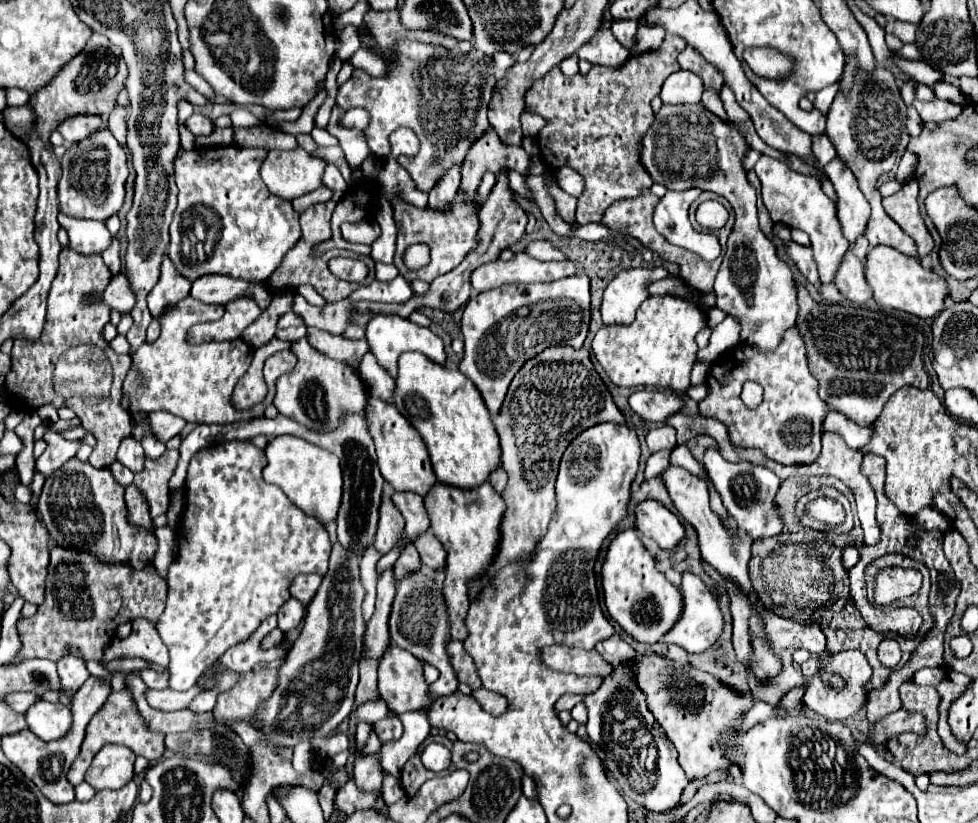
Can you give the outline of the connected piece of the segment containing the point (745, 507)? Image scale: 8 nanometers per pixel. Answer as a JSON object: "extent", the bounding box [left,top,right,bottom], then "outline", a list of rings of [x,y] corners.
{"extent":[704,447,784,539],"outline":[[[714,447],[706,449],[704,467],[706,467],[708,477],[714,483],[716,491],[720,493],[726,511],[734,517],[734,521],[738,523],[740,531],[750,533],[754,539],[772,537],[772,535],[782,531],[784,523],[774,513],[774,505],[772,505],[774,495],[776,495],[776,491],[780,487],[780,479],[770,469],[766,469],[762,465],[752,465],[748,461],[730,463],[730,461],[722,459],[722,455]]]}

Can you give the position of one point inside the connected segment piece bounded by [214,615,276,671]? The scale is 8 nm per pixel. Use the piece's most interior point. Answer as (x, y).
(240, 657)

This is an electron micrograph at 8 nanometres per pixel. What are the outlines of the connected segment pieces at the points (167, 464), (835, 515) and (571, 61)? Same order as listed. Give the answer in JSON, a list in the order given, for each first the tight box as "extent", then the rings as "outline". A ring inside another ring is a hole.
[{"extent":[134,449,178,517],"outline":[[[166,449],[160,461],[148,461],[148,467],[144,467],[140,473],[134,475],[134,483],[140,489],[144,489],[144,495],[148,497],[152,517],[160,517],[168,509],[168,497],[170,497],[168,481],[176,471],[176,463],[178,463],[178,451]]]},{"extent":[806,497,846,527],"outline":[[[818,497],[818,499],[810,501],[806,505],[806,515],[810,515],[812,519],[822,521],[826,525],[832,525],[832,527],[842,525],[844,523],[844,517],[846,517],[844,507],[838,501],[828,499],[828,497]]]},{"extent":[560,55,578,77],"outline":[[[572,55],[572,57],[564,59],[564,61],[560,63],[560,69],[562,69],[562,73],[564,73],[566,77],[574,77],[574,75],[578,73],[578,57]]]}]

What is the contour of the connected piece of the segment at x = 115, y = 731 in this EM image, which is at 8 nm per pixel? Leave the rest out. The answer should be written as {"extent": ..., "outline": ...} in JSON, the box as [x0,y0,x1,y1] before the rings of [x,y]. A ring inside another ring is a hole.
{"extent":[68,689,164,787],"outline":[[[124,689],[124,691],[118,691],[118,693],[110,693],[110,697],[108,697],[106,703],[102,705],[102,709],[90,719],[90,723],[88,723],[88,727],[86,727],[86,737],[84,737],[84,743],[82,743],[82,751],[80,751],[80,755],[74,759],[74,763],[72,763],[70,771],[68,771],[68,781],[70,781],[74,787],[84,781],[84,773],[86,773],[86,769],[88,769],[92,757],[94,757],[94,755],[102,749],[102,745],[106,745],[106,743],[118,743],[118,745],[130,747],[136,755],[146,757],[150,763],[158,761],[158,759],[162,757],[162,753],[164,753],[164,735],[162,735],[162,733],[152,733],[152,731],[144,725],[144,721],[142,721],[142,717],[140,717],[138,709],[136,709],[136,705],[134,705],[134,699],[132,699],[130,689]]]}

